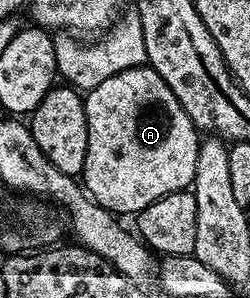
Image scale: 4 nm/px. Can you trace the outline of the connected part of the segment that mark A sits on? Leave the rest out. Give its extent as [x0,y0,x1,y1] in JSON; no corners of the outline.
[83,65,199,216]

